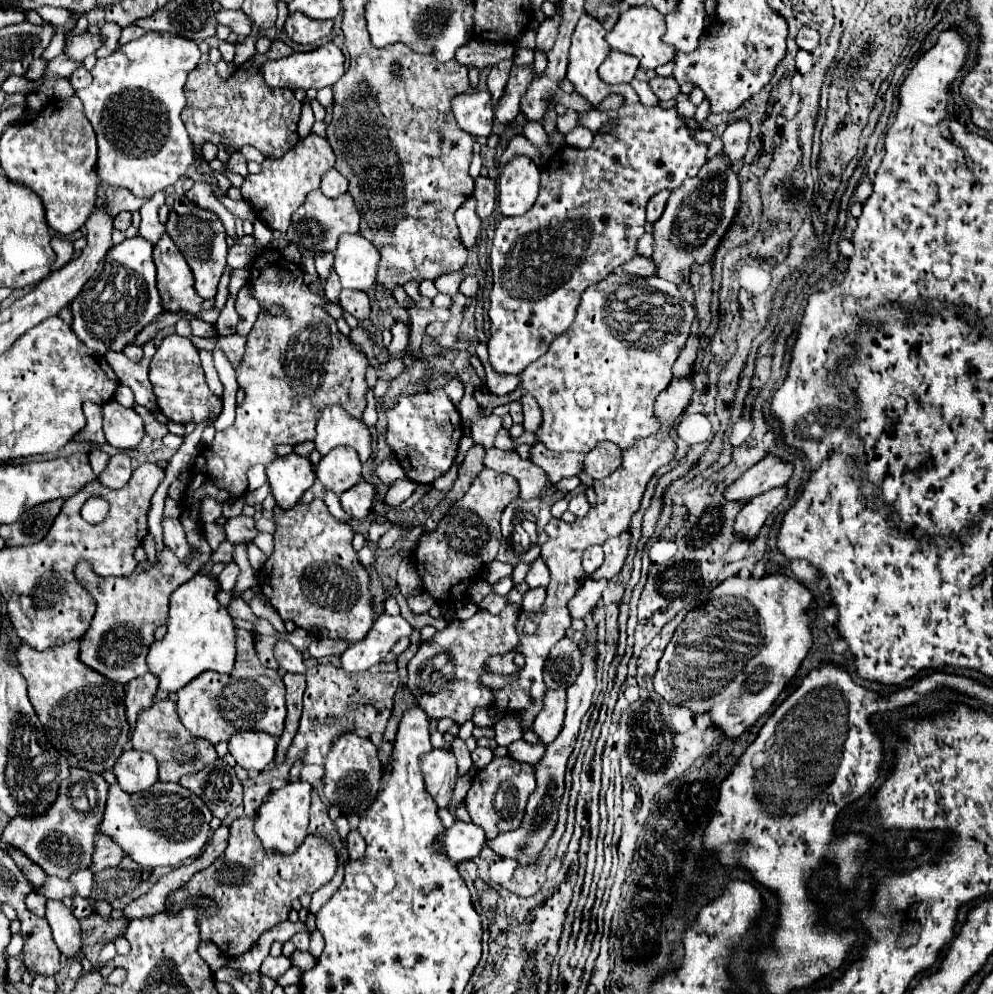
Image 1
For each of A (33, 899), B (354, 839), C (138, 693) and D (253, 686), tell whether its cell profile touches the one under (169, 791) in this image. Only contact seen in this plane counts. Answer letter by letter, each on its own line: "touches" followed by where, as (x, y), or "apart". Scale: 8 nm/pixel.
A: apart
B: apart
C: apart
D: apart

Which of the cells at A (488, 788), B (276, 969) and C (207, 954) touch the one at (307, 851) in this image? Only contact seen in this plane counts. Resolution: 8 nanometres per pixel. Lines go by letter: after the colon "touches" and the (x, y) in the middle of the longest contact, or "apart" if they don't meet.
A: apart
B: touches (261, 961)
C: touches (219, 949)

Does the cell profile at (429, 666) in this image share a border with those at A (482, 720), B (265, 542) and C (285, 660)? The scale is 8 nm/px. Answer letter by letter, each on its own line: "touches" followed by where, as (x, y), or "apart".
A: touches (477, 707)
B: apart
C: apart

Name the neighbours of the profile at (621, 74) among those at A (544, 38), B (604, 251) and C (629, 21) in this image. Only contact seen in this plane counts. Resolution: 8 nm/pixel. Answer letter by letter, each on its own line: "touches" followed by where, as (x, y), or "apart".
A: apart
B: touches (603, 80)
C: touches (628, 54)

